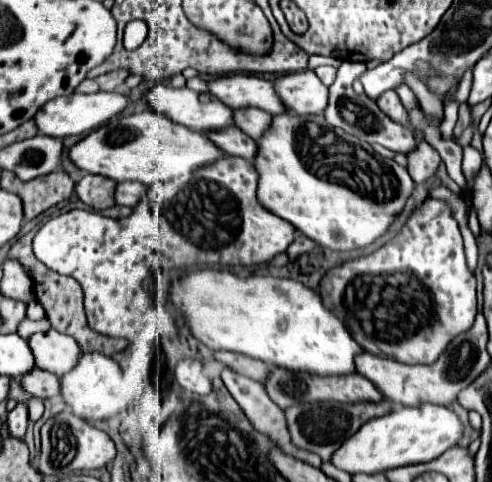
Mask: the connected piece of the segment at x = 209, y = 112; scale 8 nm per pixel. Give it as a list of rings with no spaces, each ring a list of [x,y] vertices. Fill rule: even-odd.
[[[157,84],[145,92],[145,100],[155,112],[165,114],[169,120],[183,124],[187,128],[199,130],[199,132],[219,130],[219,128],[225,128],[231,124],[231,108],[223,106],[223,102],[219,102],[217,98],[213,98],[207,92],[199,94],[199,92],[193,92],[189,88],[173,88],[169,84]]]

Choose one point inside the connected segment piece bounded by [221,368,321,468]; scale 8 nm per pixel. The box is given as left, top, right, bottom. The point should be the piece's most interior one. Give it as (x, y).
(265, 417)

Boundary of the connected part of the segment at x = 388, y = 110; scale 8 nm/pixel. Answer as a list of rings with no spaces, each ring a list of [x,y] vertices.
[[[395,92],[383,94],[383,98],[379,98],[377,104],[393,122],[397,122],[401,126],[409,126],[409,112],[403,108],[403,104]]]

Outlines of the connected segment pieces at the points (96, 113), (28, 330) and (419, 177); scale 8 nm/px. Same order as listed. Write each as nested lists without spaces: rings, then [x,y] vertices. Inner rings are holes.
[[[95,92],[95,94],[71,94],[71,96],[59,96],[49,100],[37,114],[35,114],[35,126],[39,134],[51,136],[51,138],[65,138],[75,134],[87,134],[93,128],[101,126],[101,122],[107,122],[111,116],[117,116],[127,106],[127,96],[117,92]]]
[[[25,318],[25,320],[19,324],[17,334],[19,334],[21,338],[29,338],[31,334],[35,334],[35,332],[39,332],[39,330],[47,330],[47,328],[51,328],[47,318],[41,320],[41,322],[33,322],[33,320],[27,320],[27,318]]]
[[[423,142],[415,152],[409,154],[409,174],[417,184],[421,184],[437,172],[439,162],[439,152],[435,152],[431,144]]]

